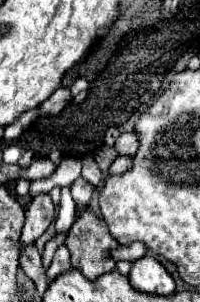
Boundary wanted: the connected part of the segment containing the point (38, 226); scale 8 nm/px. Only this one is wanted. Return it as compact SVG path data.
M39 193L31 199L31 205L25 211L25 225L21 233L21 245L37 241L43 231L51 225L55 219L55 205L49 197L49 193Z

